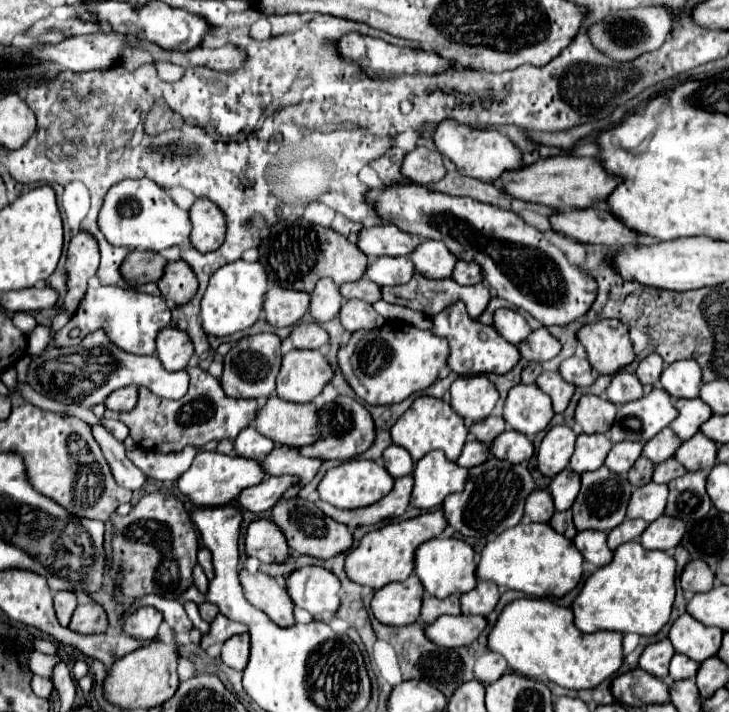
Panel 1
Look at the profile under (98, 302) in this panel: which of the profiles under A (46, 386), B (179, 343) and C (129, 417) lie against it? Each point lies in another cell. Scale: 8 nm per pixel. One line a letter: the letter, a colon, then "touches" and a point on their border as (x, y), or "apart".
A: touches (115, 344)
B: touches (157, 336)
C: apart

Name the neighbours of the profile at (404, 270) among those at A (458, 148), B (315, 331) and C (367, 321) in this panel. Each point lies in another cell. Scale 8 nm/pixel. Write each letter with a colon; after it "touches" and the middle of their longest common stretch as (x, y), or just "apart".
A: apart
B: apart
C: apart

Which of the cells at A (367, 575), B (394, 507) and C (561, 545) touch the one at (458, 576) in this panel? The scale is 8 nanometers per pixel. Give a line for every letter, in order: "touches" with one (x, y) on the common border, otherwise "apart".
A: touches (418, 547)
B: apart
C: touches (475, 568)

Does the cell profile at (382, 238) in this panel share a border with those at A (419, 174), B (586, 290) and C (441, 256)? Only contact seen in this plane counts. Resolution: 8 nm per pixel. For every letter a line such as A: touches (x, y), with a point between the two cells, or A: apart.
A: apart
B: touches (403, 230)
C: touches (415, 248)

